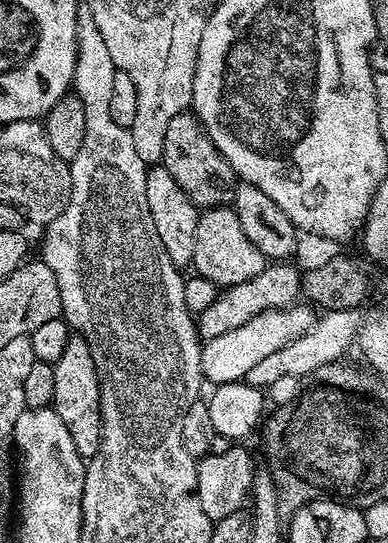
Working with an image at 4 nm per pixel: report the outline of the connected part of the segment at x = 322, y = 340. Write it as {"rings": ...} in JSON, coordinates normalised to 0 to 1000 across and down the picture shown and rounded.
{"rings":[[[899,567],[874,575],[843,573],[832,582],[840,584],[832,589],[830,584],[817,587],[809,604],[794,608],[794,615],[763,622],[763,630],[742,630],[742,637],[660,667],[649,681],[634,685],[631,705],[647,707],[652,715],[693,718],[701,707],[724,694],[796,696],[814,681],[825,681],[825,674],[874,669],[889,657],[881,654],[899,645],[902,634],[907,641],[923,624],[923,606],[930,604],[938,587],[936,576]]]}

